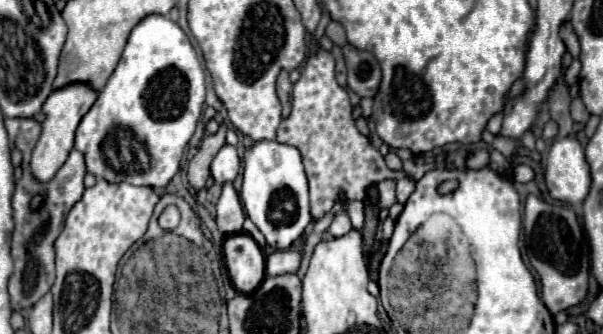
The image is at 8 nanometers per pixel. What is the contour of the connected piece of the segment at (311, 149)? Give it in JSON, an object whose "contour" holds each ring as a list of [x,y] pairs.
{"contour":[[[318,46],[302,70],[300,80],[292,92],[292,112],[282,120],[278,128],[278,142],[296,146],[302,154],[302,164],[310,186],[310,214],[312,220],[324,218],[334,202],[344,192],[344,202],[362,200],[366,188],[386,178],[396,178],[400,186],[400,204],[408,200],[414,190],[414,182],[404,172],[392,172],[386,168],[382,154],[370,146],[368,138],[362,136],[352,118],[352,104],[348,92],[338,86],[334,76],[334,58],[328,50]]]}

